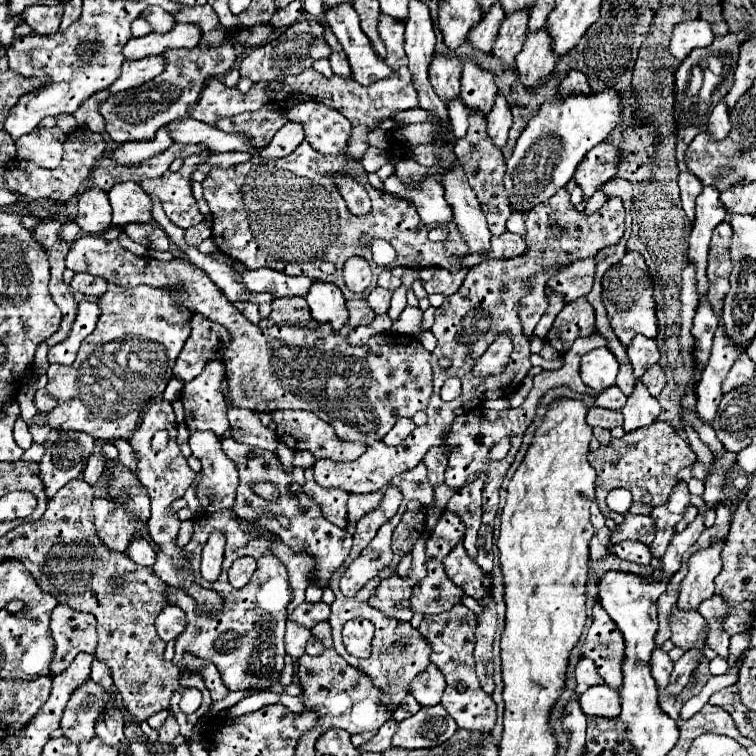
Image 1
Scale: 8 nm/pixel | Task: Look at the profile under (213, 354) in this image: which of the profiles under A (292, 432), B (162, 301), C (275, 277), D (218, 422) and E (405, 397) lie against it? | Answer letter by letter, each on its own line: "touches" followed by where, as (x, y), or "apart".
A: apart
B: touches (183, 344)
C: apart
D: touches (203, 369)
E: touches (221, 325)

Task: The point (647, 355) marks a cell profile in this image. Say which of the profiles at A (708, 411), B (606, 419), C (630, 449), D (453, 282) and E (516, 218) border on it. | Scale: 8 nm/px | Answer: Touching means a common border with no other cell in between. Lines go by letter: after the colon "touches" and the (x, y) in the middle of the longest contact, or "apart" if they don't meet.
A: apart
B: apart
C: apart
D: apart
E: apart

